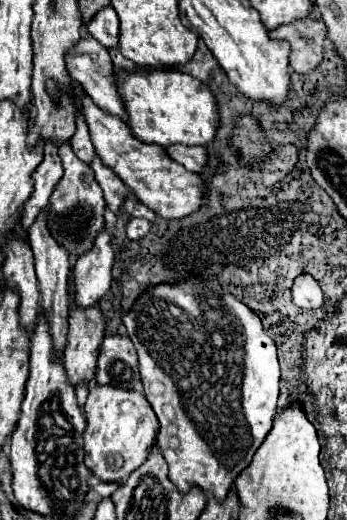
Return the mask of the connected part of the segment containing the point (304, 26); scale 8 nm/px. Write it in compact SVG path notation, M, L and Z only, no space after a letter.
M297 19L269 33L271 39L283 39L291 45L289 67L297 73L309 73L323 59L323 41L327 27L321 19Z

